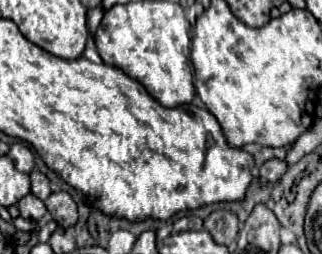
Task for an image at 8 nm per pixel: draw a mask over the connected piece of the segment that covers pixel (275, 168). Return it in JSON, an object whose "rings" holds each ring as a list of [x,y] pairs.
{"rings":[[[271,158],[271,160],[267,160],[267,162],[263,162],[263,166],[259,168],[259,178],[261,180],[269,180],[269,182],[277,182],[283,174],[285,174],[285,170],[289,168],[289,164],[285,162],[285,160],[279,160],[279,158]]]}

